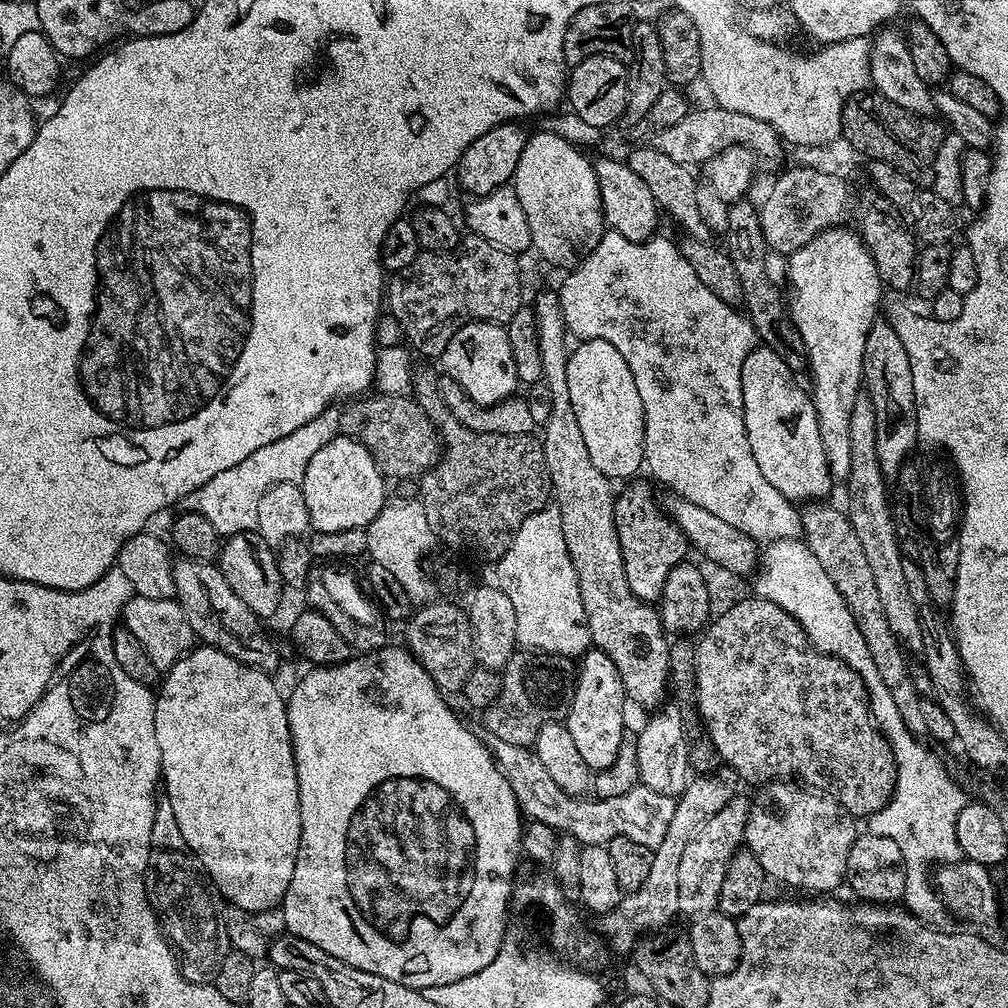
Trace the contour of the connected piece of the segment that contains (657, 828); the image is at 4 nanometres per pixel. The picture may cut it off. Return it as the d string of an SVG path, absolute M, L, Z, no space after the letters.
M498 740L491 745L491 750L496 765L500 767L500 773L510 782L516 802L529 821L537 820L555 828L557 833L573 836L582 846L607 846L612 837L625 836L630 838L630 842L638 842L655 850L662 838L666 838L666 826L670 826L670 818L674 818L676 809L676 800L673 797L657 794L642 783L635 784L619 798L598 800L571 796L554 782L554 778L550 778L550 774L546 774L546 766L542 766L532 748L510 746L510 742Z

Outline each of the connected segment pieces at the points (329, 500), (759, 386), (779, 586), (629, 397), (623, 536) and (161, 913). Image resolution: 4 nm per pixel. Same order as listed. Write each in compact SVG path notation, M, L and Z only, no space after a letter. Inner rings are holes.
M343 434L335 436L330 442L326 442L326 446L322 446L322 450L318 450L318 454L314 454L314 458L310 458L306 466L306 474L299 481L300 489L306 498L309 525L318 532L367 529L368 524L374 522L374 518L378 518L378 514L386 503L384 484L386 484L386 478L378 470L366 446L362 446L358 441L351 440Z
M757 346L750 354L746 354L746 362L742 362L742 402L744 403L744 421L746 422L746 438L750 438L750 450L754 453L754 462L758 462L758 470L762 470L762 478L778 490L786 499L793 502L820 502L825 499L828 487L834 484L834 477L828 471L828 459L822 446L822 434L818 426L816 405L811 395L799 384L797 373L782 362L774 350Z
M801 539L773 540L763 549L762 559L755 573L755 595L773 600L786 614L793 616L802 626L817 652L826 656L836 656L846 666L850 666L862 678L868 693L869 701L876 692L880 692L880 700L892 699L889 690L882 686L882 674L878 674L878 666L874 666L874 658L870 658L870 650L866 650L866 642L862 638L862 630L858 630L852 611L846 606L842 594L830 582L826 570L814 558L814 554Z
M604 339L581 341L576 347L568 356L566 378L591 462L614 482L631 479L643 467L645 411L629 363Z
M640 478L633 479L625 483L624 489L619 489L618 495L612 501L612 513L614 514L614 526L618 534L618 542L622 550L624 559L624 569L626 570L626 582L630 584L630 590L645 602L659 601L662 594L662 586L666 583L666 578L674 566L685 563L687 552L690 552L688 539L682 534L682 530L672 521L667 511L656 501L656 496L652 493L651 483L643 484Z
M166 798L156 805L152 853L148 859L144 885L150 906L160 921L160 929L176 953L176 963L182 975L195 984L212 984L218 970L222 970L222 958L226 958L230 950L220 908L222 900L208 877L208 871L192 853L190 846L186 846L186 838L182 838L182 830L178 830L174 810Z

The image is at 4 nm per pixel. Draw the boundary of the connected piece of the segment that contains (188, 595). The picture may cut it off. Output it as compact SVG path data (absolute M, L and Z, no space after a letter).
M180 558L172 565L172 577L176 586L174 598L182 606L197 641L222 650L226 654L230 654L230 658L238 658L238 662L251 668L257 668L260 672L275 673L275 668L280 664L280 652L276 649L275 642L264 633L264 628L260 625L263 624L261 617L256 616L254 610L250 610L250 606L246 606L246 602L242 602L242 598L238 598L238 594L234 594L234 590L230 590L230 582L226 582L219 563Z

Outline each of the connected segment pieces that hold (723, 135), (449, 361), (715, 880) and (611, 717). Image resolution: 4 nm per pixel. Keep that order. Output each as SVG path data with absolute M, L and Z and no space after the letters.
M723 106L711 107L700 108L697 112L696 109L689 110L686 118L682 118L682 122L677 122L669 128L659 129L654 136L655 148L662 150L662 154L669 155L679 164L689 166L702 166L722 150L732 148L736 144L751 150L752 155L761 161L776 160L783 154L785 145L773 124L767 124L750 114L735 112Z
M472 320L466 326L459 328L454 334L454 338L450 338L450 342L446 346L442 363L444 363L445 370L448 371L445 372L447 379L458 382L458 386L462 386L466 390L466 394L470 394L470 398L474 398L476 404L497 404L517 391L518 381L514 370L514 354L510 350L508 329L498 324L492 324L489 320Z
M736 795L694 838L690 838L682 862L678 866L678 906L683 915L695 917L701 912L715 912L718 908L718 890L722 890L722 878L726 878L726 866L730 866L732 856L741 851L744 844L744 831L748 821L749 797Z
M589 650L579 657L576 691L572 693L572 704L568 708L566 723L588 768L599 770L610 766L610 762L618 758L618 750L626 731L624 704L626 705L624 683L607 654L599 650Z

